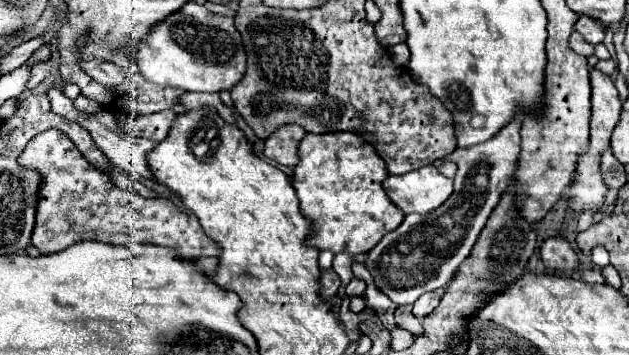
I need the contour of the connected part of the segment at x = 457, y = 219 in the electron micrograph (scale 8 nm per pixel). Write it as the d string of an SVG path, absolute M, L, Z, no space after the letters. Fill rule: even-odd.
M519 114L513 122L509 122L509 126L505 126L491 140L487 140L483 144L475 144L471 148L457 148L449 156L449 160L459 166L457 174L455 174L455 190L453 190L451 198L445 200L445 204L439 206L433 212L427 212L427 214L407 214L397 230L385 234L383 240L375 248L371 248L367 252L365 266L371 272L373 280L377 280L373 284L377 286L377 290L387 294L397 306L413 304L425 292L439 290L447 282L451 282L455 278L461 262L471 254L471 248L473 248L479 232L483 230L489 214L499 204L501 196L507 192L507 188L511 184L513 172L517 168L517 158L519 158L519 144L521 144L519 128L521 128L521 122L523 122L523 116Z

